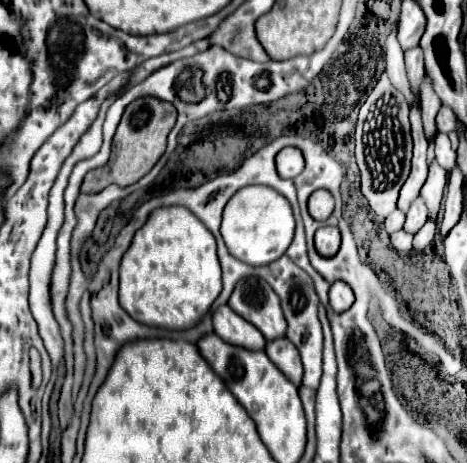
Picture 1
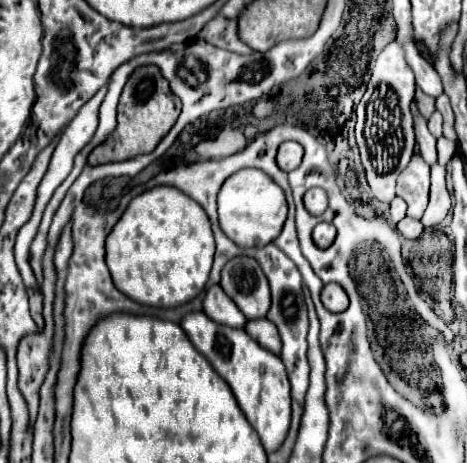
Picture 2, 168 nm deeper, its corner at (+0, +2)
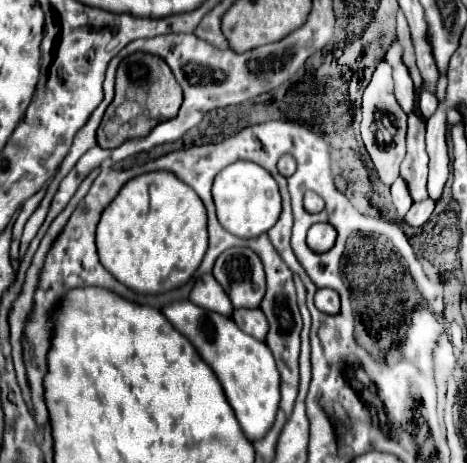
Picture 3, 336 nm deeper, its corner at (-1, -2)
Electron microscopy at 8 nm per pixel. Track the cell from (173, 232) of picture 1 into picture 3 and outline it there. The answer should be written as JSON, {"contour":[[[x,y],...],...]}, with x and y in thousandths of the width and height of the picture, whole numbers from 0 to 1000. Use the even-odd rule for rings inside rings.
{"contour":[[[364,369],[304,374],[223,447],[206,490],[214,568],[296,633],[351,633],[394,616],[424,581],[441,533],[441,451],[407,400]]]}

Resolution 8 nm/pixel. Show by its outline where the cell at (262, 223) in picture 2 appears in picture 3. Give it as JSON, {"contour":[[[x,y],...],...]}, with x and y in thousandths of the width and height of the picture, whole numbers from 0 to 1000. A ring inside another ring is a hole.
{"contour":[[[501,348],[497,356],[480,361],[458,387],[454,430],[475,490],[522,516],[570,503],[600,469],[604,434],[595,400],[561,356],[540,348]]]}

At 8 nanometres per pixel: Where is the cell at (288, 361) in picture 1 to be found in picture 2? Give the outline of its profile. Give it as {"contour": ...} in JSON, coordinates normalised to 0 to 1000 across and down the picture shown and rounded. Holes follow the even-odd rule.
{"contour":[[[555,689],[555,693],[529,693],[529,711],[525,711],[559,749],[576,754],[589,767],[602,767],[602,728],[597,715],[589,711],[589,702],[576,689]]]}

